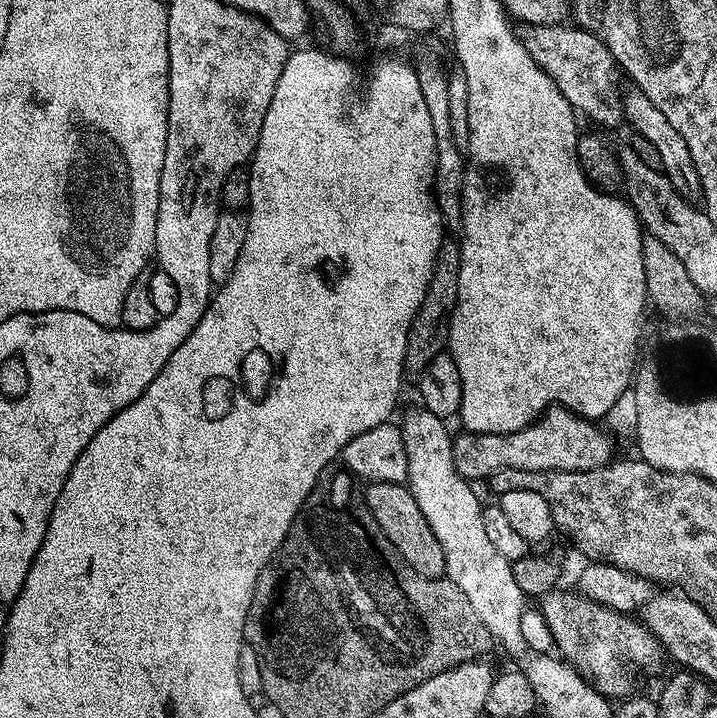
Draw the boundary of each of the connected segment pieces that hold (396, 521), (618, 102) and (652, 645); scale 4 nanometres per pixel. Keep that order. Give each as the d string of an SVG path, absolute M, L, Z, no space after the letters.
M378 482L368 484L365 489L362 492L364 505L394 550L398 550L400 557L418 574L431 580L441 579L445 575L446 554L442 554L438 537L434 535L434 530L430 530L430 522L426 522L422 510L418 510L418 502L414 502L414 494L408 489L407 483Z
M565 22L524 24L518 35L530 58L534 58L534 62L538 62L538 66L550 74L558 90L562 90L562 98L566 98L566 102L570 102L572 109L581 117L589 116L594 123L604 128L616 128L625 123L618 65L597 33L587 32Z
M560 591L547 592L538 604L538 610L544 615L552 635L555 651L580 671L587 684L594 685L598 694L607 696L609 701L620 702L631 697L637 691L636 682L640 675L654 671L666 660L658 637L631 615L587 600L579 591Z

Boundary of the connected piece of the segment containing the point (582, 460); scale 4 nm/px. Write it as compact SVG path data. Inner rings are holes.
M559 406L547 409L543 415L522 430L502 434L461 431L459 435L452 442L454 466L462 479L469 482L487 481L488 477L498 470L531 472L594 470L604 467L613 459L613 437L599 423L586 420L583 416Z

